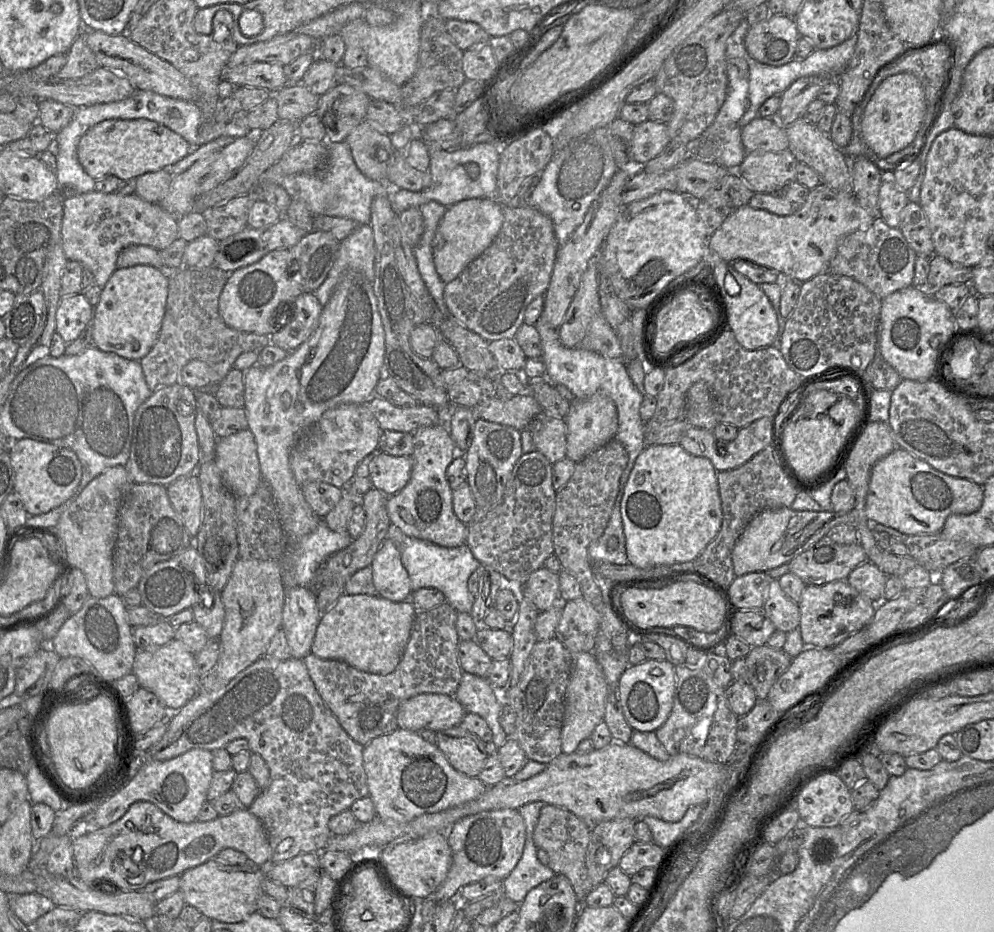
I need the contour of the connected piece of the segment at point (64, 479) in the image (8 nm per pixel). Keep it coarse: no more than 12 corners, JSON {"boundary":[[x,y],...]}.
{"boundary":[[8,440],[13,491],[28,515],[74,496],[82,476],[73,451]]}

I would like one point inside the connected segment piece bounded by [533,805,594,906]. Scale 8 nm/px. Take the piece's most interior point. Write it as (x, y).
(565, 837)

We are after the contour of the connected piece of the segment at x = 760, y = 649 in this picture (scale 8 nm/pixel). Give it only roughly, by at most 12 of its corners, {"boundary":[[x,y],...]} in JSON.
{"boundary":[[751,647],[748,684],[767,699],[792,658],[783,649]]}

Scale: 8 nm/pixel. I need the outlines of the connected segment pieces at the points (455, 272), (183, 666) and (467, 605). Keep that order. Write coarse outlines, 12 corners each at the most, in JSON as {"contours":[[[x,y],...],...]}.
{"contours":[[[496,199],[447,208],[432,247],[445,284],[492,244],[503,222]],[[176,639],[137,649],[132,673],[171,713],[199,693],[195,655]],[[391,523],[412,592],[441,591],[458,613],[475,601],[468,579],[481,565],[467,544],[446,548]]]}

